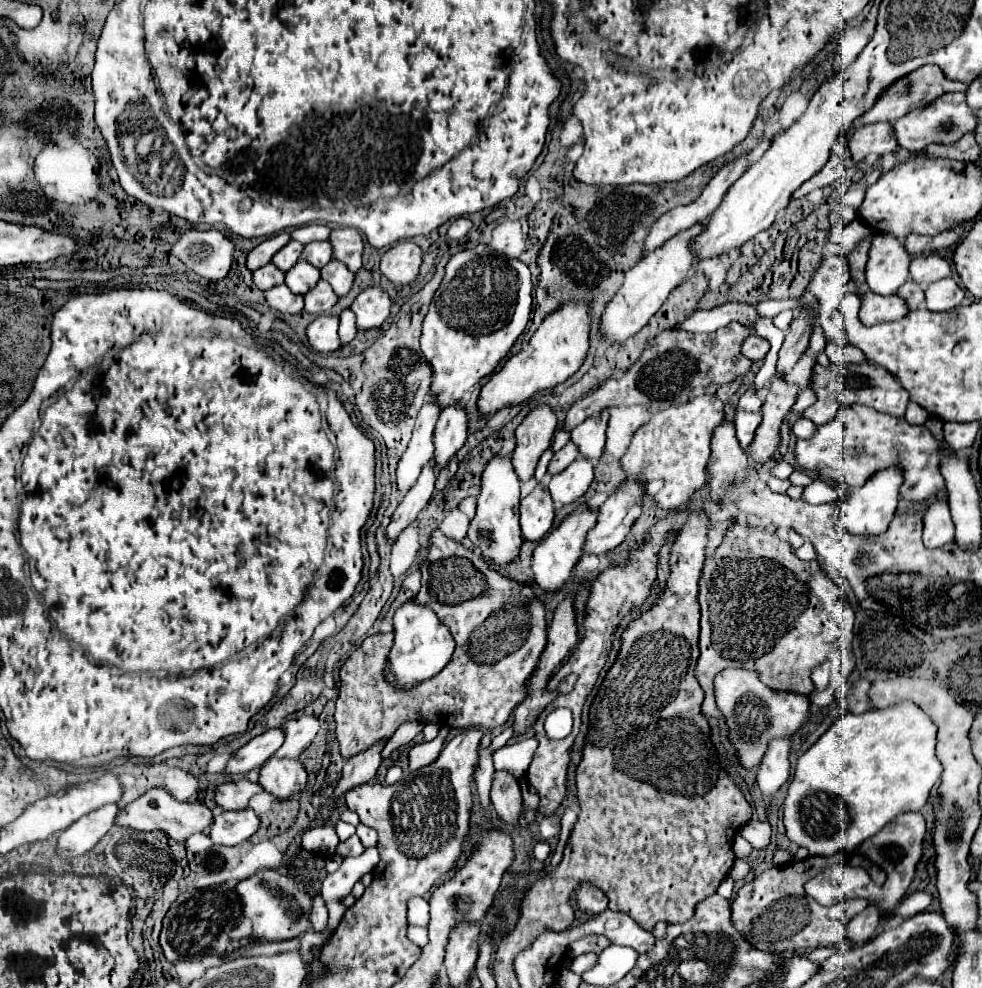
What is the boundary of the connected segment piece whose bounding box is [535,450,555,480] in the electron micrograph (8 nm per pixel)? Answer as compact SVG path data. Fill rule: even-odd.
M545 450L545 452L543 452L543 456L541 456L539 464L537 464L537 470L535 470L535 478L537 478L537 480L541 480L541 478L545 476L545 472L547 472L547 466L549 466L549 462L551 462L553 454L555 454L553 450Z

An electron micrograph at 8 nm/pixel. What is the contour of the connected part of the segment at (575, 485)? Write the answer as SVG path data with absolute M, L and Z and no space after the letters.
M577 458L561 474L549 480L551 498L553 502L559 504L573 504L577 498L581 498L587 492L591 482L593 482L591 462L585 462L585 458Z

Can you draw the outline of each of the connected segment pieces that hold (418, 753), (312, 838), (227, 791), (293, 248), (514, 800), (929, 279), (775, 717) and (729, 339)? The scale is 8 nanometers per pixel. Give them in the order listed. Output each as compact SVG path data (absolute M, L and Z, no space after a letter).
M441 726L437 738L433 738L431 742L423 742L423 744L413 746L413 748L409 750L409 768L411 768L411 770L419 770L419 768L435 762L449 732L451 732L451 728Z
M315 826L311 830L303 832L303 848L309 854L335 854L335 848L339 844L339 838L335 834L333 826Z
M249 780L239 782L225 782L215 792L215 802L223 810L245 810L249 804L249 798L263 792L259 784L253 784Z
M291 240L289 244L285 244L285 246L271 258L271 262L273 262L279 270L287 272L287 270L289 270L291 266L295 266L295 262L299 260L301 250L303 250L303 244L297 242L297 240Z
M495 772L495 782L491 786L491 804L497 818L505 824L517 826L523 808L523 798L517 780L507 772Z
M927 254L927 256L911 258L909 276L913 282L917 282L921 286L929 286L941 278L951 276L951 268L945 258L941 258L937 254Z
M723 670L717 678L715 678L715 702L717 702L717 708L721 710L723 718L725 718L725 724L727 724L727 730L729 730L729 742L735 746L735 754L737 754L737 760L743 768L747 770L757 770L765 752L767 752L767 746L771 740L775 738L793 738L801 728L803 724L809 720L809 698L807 696L801 696L794 692L779 692L779 690L771 690L769 686L765 686L757 674L749 672L749 670Z
M731 322L713 334L693 334L685 330L669 330L651 338L639 356L639 360L625 370L619 378L609 378L595 392L577 400L565 420L565 428L575 428L589 416L609 410L613 406L641 404L649 408L667 408L677 398L687 400L693 388L705 388L709 384L729 384L739 376L745 376L751 368L751 360L741 356L741 342L751 334L751 328Z

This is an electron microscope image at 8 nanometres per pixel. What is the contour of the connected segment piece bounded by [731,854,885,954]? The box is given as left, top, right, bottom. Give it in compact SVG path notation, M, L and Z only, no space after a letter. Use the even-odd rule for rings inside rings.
M841 854L841 856L829 856L829 858L817 856L817 858L805 858L799 862L775 866L771 870L765 870L753 882L743 884L739 888L737 898L731 904L733 926L743 934L743 938L753 948L771 952L771 954L783 954L789 950L805 950L805 948L821 948L821 946L843 942L847 938L849 920L855 914L859 914L867 906L867 902L863 902L863 898L855 898L855 900L843 900L827 908L815 902L803 890L805 882L809 882L813 876L817 876L823 868L831 864L863 866L877 884L885 880L885 872L873 862L869 862L867 858L861 858L859 854Z

